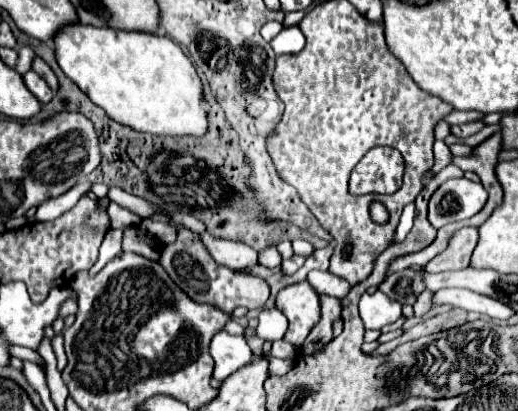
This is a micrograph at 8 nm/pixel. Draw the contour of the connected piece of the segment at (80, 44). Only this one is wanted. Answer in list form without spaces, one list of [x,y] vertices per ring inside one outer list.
[[[67,26],[55,36],[57,64],[71,78],[93,104],[103,108],[109,118],[129,126],[135,132],[147,132],[153,136],[205,136],[209,122],[203,106],[203,84],[193,62],[183,50],[165,34],[143,34],[143,32],[119,32],[113,28],[95,26]]]

